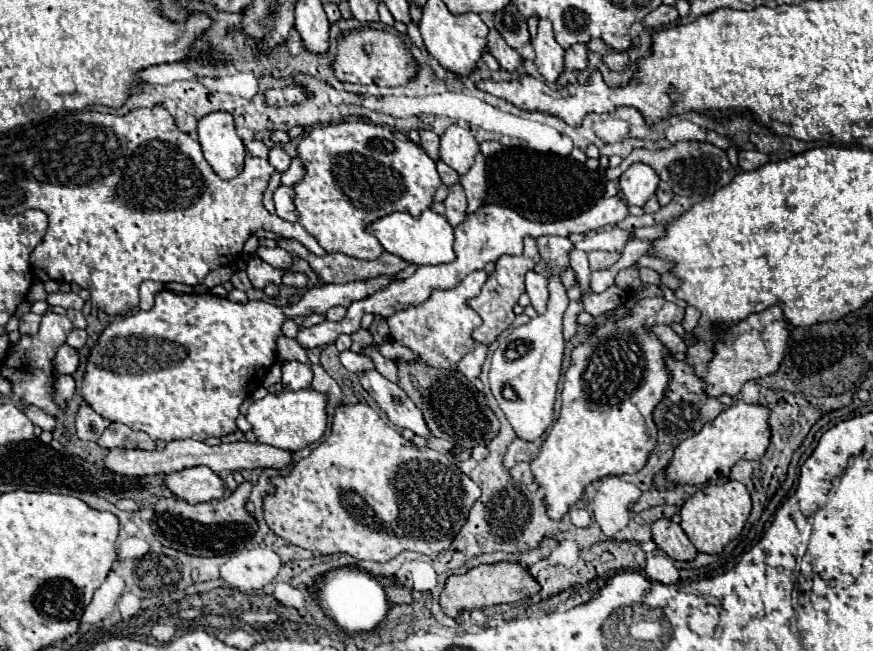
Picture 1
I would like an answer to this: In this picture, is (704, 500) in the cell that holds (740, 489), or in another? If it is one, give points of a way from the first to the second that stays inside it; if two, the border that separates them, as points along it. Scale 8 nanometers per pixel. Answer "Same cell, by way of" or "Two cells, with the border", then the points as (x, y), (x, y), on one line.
Same cell, by way of (734, 495), (713, 498)

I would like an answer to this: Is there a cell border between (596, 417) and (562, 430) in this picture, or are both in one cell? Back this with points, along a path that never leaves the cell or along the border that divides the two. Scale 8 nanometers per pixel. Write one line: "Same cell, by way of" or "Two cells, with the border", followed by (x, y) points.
Same cell, by way of (587, 430)

